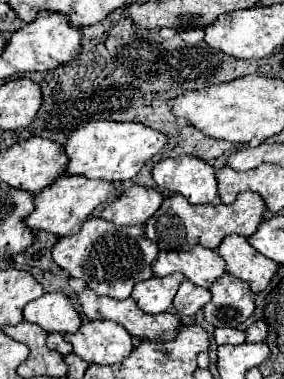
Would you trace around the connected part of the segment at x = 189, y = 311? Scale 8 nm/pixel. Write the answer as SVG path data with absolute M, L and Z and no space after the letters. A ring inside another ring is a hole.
M184 280L176 292L174 308L180 316L194 316L210 300L210 290L204 290L190 280Z

